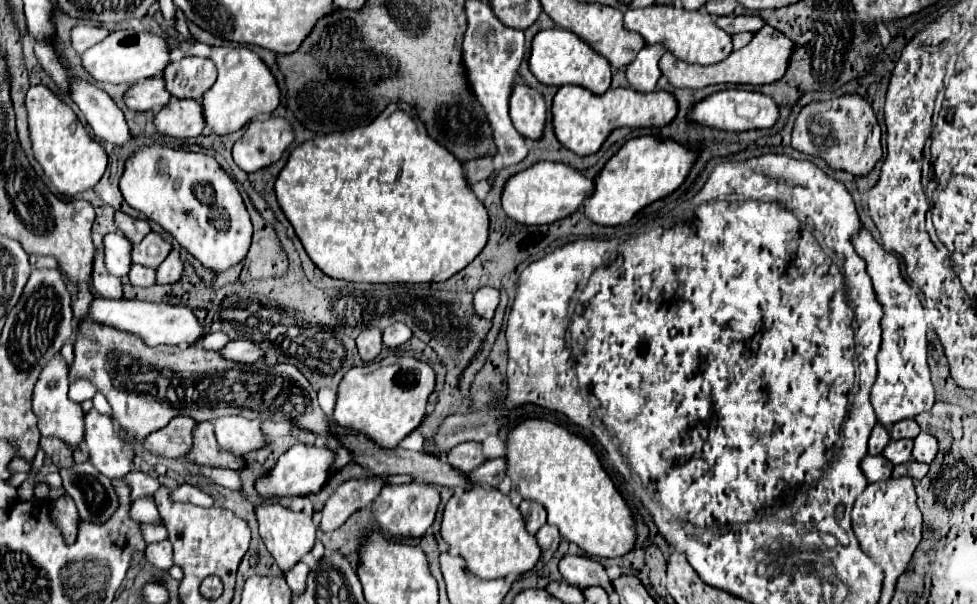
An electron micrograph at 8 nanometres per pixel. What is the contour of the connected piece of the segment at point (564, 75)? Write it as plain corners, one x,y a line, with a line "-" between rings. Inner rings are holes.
563,28
541,30
535,34
535,38
531,42
529,70
543,84
551,84
551,86
578,85
591,90
593,94
607,92
607,88
611,84
609,62
601,54
591,50
579,36
575,36
573,32
563,30

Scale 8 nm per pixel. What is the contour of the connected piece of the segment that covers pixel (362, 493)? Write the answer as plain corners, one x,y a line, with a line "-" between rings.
379,476
377,480
359,478
359,480
347,480
343,482
337,492
327,500
327,504
321,510
319,528
323,532
339,528
355,510
367,508
373,502
373,496
379,494
381,486
385,484
385,476

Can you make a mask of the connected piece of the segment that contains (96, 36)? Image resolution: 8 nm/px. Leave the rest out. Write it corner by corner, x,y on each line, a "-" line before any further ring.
75,26
71,30
71,44
73,44
73,48
75,48
77,54
83,54
87,48
91,48
97,42
101,42
107,34
109,34
109,30
105,30
105,28

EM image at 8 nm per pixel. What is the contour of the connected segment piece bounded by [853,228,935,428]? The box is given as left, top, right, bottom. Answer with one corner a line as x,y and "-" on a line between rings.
865,228
857,236
853,236
853,246
857,254
867,262
867,272
873,278
875,294
885,310
885,316
881,320
883,344
881,344
881,352
877,354
879,374
871,390
871,404
875,408
877,422
889,428
899,420
915,418
917,414
931,410
935,402
935,390
929,380
929,366
927,366
925,306
921,294
913,286
909,286
901,276
899,258
883,250

